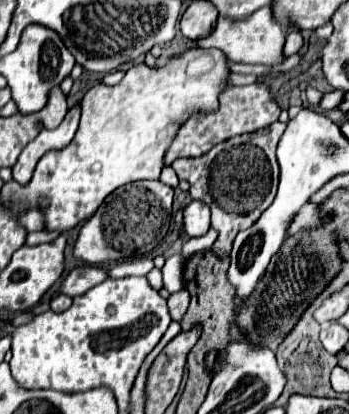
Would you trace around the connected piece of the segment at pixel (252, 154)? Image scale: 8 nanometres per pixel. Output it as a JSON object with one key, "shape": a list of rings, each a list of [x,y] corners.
{"shape":[[[275,122],[253,134],[229,138],[199,158],[175,160],[173,168],[179,180],[187,180],[191,184],[191,198],[205,202],[211,208],[211,226],[219,232],[219,238],[211,248],[215,254],[229,256],[231,242],[237,232],[253,226],[273,202],[279,182],[275,148],[283,130],[285,124]]]}

